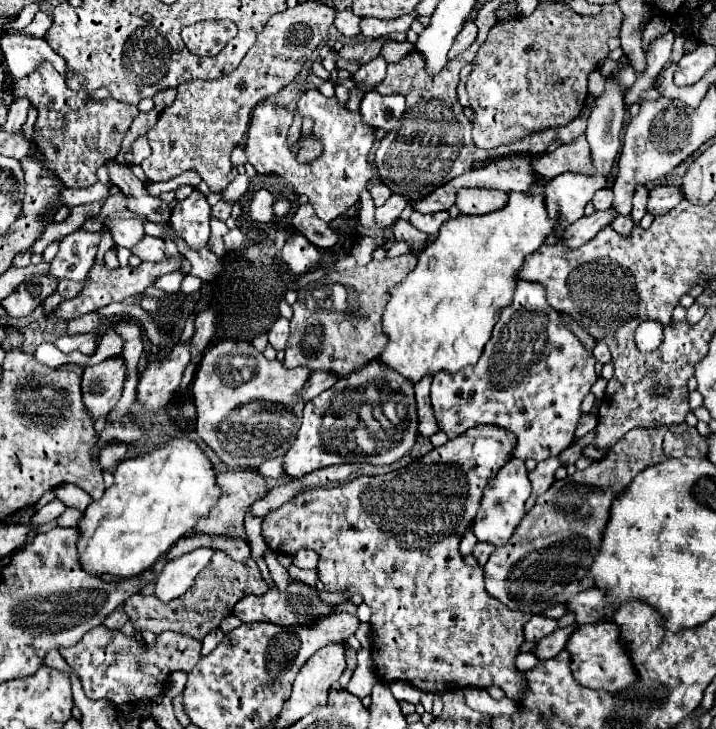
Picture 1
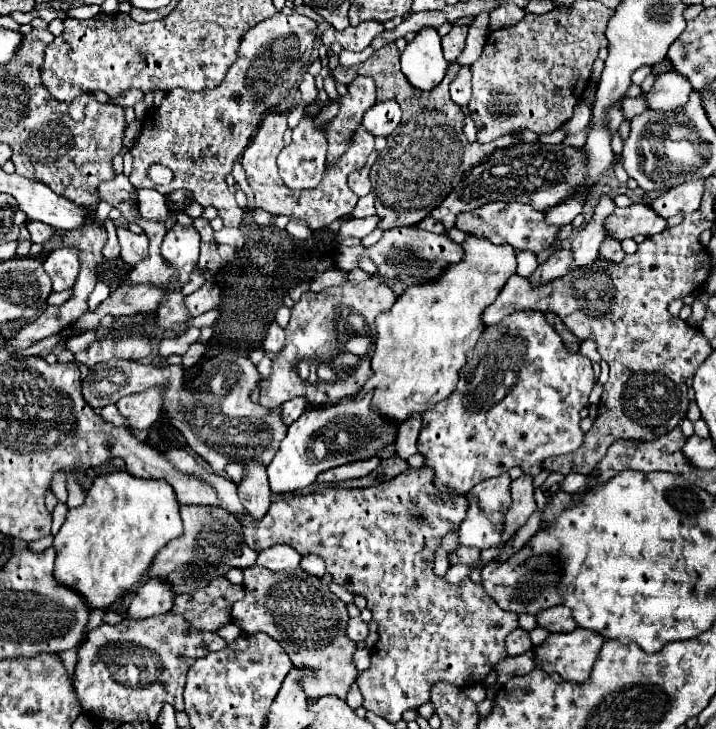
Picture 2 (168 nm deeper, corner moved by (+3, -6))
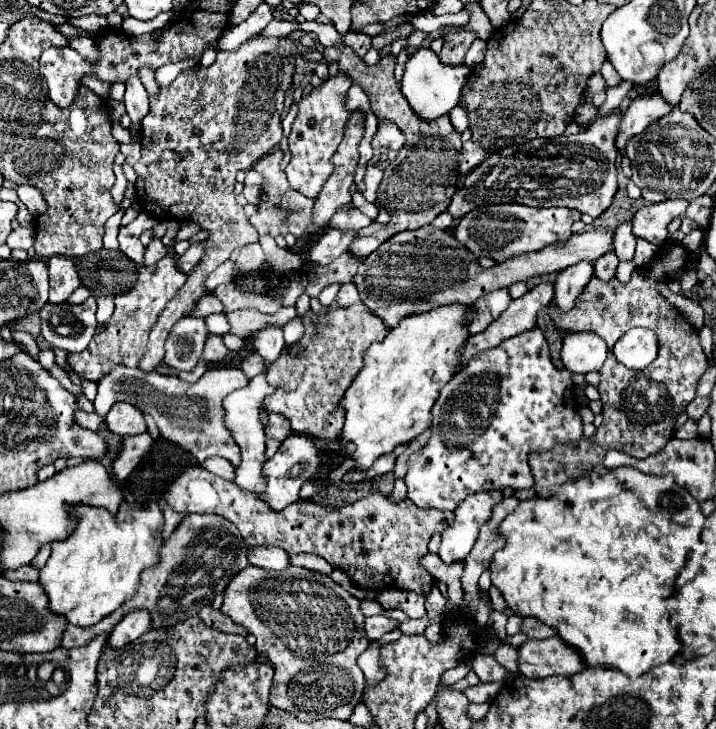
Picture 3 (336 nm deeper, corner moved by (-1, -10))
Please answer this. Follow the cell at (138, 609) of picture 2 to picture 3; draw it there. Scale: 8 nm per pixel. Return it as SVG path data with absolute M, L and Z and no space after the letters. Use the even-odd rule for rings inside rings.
M135 610L131 614L127 614L117 628L109 634L111 646L113 648L121 648L133 640L137 640L141 634L145 634L147 630L151 630L151 618L147 614L147 610Z

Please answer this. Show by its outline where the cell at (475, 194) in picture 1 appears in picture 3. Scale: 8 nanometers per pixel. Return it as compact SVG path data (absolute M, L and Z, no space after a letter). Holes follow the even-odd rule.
M497 204L497 206L477 208L465 214L455 226L453 234L477 258L489 256L497 262L505 262L513 256L533 250L537 252L555 242L565 242L573 234L571 224L579 218L581 214L569 208L529 208L523 204Z

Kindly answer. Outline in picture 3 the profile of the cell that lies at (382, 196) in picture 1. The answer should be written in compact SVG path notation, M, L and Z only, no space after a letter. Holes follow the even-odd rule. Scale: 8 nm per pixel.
M349 210L349 212L337 212L333 216L333 220L329 222L331 228L339 228L339 230L361 230L365 226L369 226L373 220L363 214L361 210Z

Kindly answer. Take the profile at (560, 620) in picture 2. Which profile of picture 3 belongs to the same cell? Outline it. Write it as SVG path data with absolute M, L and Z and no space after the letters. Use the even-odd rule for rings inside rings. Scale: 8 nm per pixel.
M525 618L521 630L523 630L523 634L527 634L529 638L539 638L539 640L555 636L555 628L553 628L553 626L547 626L547 624L541 624L537 618Z

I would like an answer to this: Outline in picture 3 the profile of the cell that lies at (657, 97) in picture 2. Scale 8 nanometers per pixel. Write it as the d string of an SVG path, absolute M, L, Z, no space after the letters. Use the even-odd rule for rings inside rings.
M659 92L649 94L649 96L637 96L621 120L621 132L617 136L617 148L623 150L631 136L641 134L651 122L659 120L661 116L669 114L671 110L673 110L673 106Z

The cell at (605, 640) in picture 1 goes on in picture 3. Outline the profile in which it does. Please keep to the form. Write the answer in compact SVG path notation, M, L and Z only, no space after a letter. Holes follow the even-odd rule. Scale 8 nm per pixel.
M559 636L547 640L527 640L519 648L519 670L527 678L573 676L587 668L581 654Z

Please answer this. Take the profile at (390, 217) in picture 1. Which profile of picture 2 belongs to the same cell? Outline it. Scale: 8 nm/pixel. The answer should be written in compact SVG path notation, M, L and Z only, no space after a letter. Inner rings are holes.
M369 216L369 218L351 218L347 222L341 224L341 228L337 230L337 244L343 242L343 238L363 238L367 234L371 234L379 224L377 216Z

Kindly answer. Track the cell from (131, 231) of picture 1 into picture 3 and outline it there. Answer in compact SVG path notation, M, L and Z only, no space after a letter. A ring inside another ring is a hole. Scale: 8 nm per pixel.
M17 186L17 194L33 218L47 214L47 204L43 202L43 196L39 194L39 190L35 190L35 186Z

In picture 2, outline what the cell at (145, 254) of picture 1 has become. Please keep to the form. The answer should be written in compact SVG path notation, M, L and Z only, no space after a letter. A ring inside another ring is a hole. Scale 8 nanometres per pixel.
M117 226L117 238L119 238L119 244L121 244L121 258L127 264L135 266L135 264L139 264L141 260L147 258L149 242L147 242L145 234L133 234L129 228Z

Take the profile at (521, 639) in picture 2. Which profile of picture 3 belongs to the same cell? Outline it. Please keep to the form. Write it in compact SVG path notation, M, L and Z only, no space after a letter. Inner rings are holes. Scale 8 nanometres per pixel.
M501 644L495 652L495 658L501 666L505 666L511 674L519 674L519 656L517 656L519 648L517 646L511 646L511 644Z

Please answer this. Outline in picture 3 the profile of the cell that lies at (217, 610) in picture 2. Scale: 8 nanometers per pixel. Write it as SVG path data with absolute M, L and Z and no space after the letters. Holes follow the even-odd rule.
M203 606L203 610L199 612L201 620L215 628L215 630L223 630L225 634L241 634L241 636L247 636L247 630L239 624L235 624L227 614L223 614L221 610L215 610L213 606Z

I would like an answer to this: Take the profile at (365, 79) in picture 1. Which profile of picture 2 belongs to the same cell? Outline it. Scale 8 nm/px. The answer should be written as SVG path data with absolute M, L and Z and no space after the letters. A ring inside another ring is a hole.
M357 76L347 86L347 96L339 98L339 112L327 124L327 168L335 166L339 158L345 154L347 146L353 140L357 126L361 124L363 114L377 102L375 98L375 82L367 76Z

